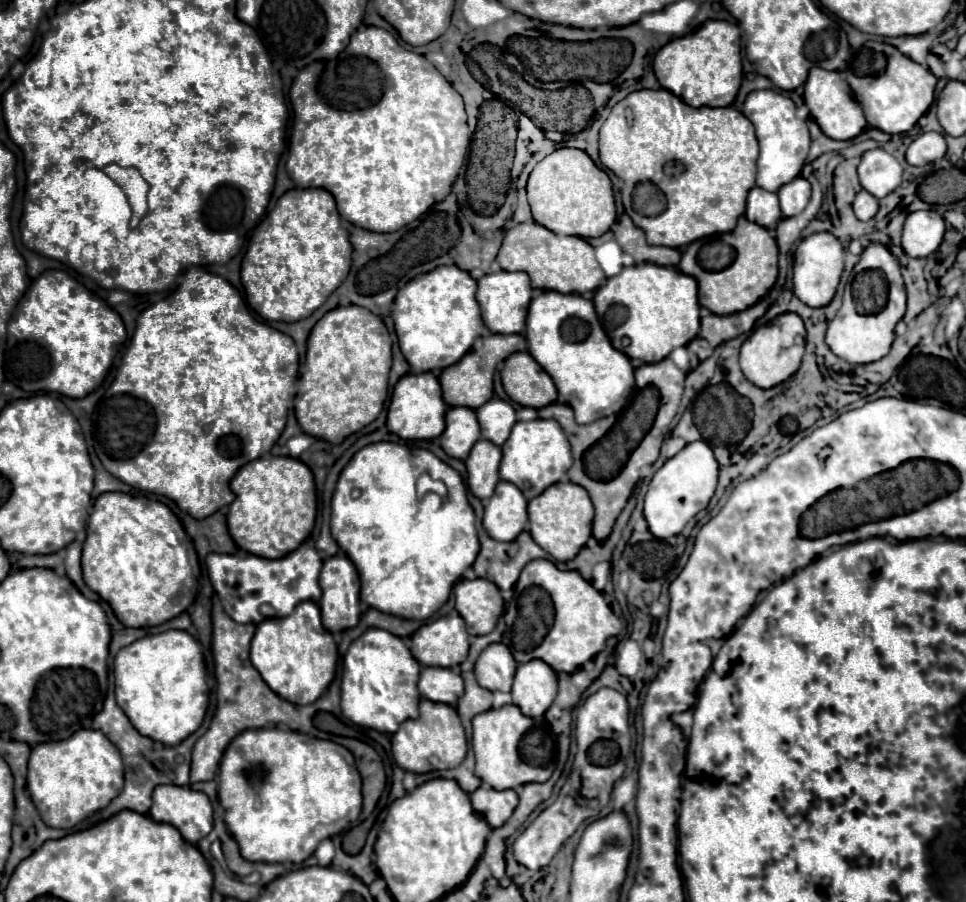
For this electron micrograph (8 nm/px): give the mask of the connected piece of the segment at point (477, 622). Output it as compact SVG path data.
M460 580L454 586L456 610L466 622L468 634L480 636L490 634L498 616L504 610L504 600L500 590L490 580Z

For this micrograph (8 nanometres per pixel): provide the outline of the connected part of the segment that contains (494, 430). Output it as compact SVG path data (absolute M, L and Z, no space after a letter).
M492 398L490 402L486 402L476 410L476 416L482 428L482 438L494 442L496 446L502 446L506 442L512 426L516 424L514 408L500 398Z

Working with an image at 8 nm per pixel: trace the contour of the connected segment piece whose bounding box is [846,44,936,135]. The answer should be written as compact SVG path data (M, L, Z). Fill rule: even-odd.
M876 44L876 48L882 48L882 52L888 58L886 70L880 76L856 76L852 70L848 70L846 80L852 88L852 94L856 94L856 100L864 108L864 116L869 127L878 128L890 135L908 132L934 102L936 78L928 68L916 64L894 46Z

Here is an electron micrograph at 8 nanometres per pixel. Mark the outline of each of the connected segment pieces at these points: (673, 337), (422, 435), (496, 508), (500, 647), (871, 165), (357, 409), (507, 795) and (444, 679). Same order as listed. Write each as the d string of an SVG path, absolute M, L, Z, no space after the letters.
M634 264L608 278L596 290L594 306L614 348L640 362L664 360L674 348L686 346L696 338L700 330L696 280L658 264Z
M432 372L406 374L394 386L390 406L388 406L386 426L402 440L430 440L442 434L446 410L448 410L448 404L442 400L438 378Z
M500 480L494 490L494 496L486 506L484 514L486 532L500 542L514 540L528 522L526 506L528 502L516 486L506 480Z
M492 643L476 660L474 674L478 684L486 690L500 690L500 692L510 692L516 674L516 660L511 649L506 644Z
M882 148L868 150L862 154L862 162L858 166L858 178L864 190L874 194L876 198L884 198L902 182L902 166L900 162Z
M352 304L326 312L310 332L306 362L296 382L294 410L302 430L338 444L376 420L388 396L390 366L390 336L376 314Z
M486 784L474 790L470 798L474 810L482 814L492 828L502 826L518 806L518 794L514 790L494 790Z
M424 666L420 672L418 690L424 698L432 702L444 702L454 706L464 692L464 682L450 668Z

